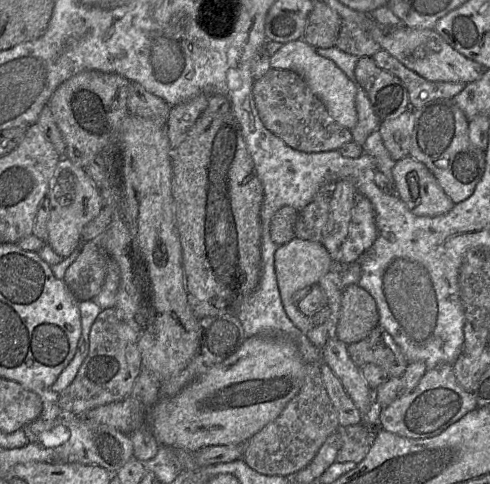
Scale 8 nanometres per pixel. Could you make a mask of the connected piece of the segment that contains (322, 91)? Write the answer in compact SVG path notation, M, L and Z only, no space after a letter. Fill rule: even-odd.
M303 39L287 42L270 57L271 68L292 70L298 73L311 91L324 103L329 114L341 126L352 130L358 120L355 104L357 88L348 76L330 59L319 55Z

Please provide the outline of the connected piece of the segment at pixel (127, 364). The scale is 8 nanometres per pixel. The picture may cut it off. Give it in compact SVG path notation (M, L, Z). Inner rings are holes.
M114 307L101 310L89 333L89 351L74 380L57 395L65 414L85 415L89 410L129 396L141 369L136 336L117 316Z

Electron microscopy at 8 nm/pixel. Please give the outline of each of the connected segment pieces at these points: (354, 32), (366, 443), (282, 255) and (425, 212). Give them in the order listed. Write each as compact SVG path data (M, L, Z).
M342 20L335 47L359 58L372 57L382 49L366 30L348 20Z
M365 424L340 427L342 446L337 453L336 462L355 462L359 464L368 454L375 441L375 431Z
M295 237L289 243L277 248L275 253L275 271L278 286L285 311L294 325L304 334L313 329L310 317L304 315L292 296L298 290L317 285L320 279L333 269L333 260L320 242L309 241Z
M410 155L396 161L393 180L394 193L416 216L442 216L455 205L431 171Z

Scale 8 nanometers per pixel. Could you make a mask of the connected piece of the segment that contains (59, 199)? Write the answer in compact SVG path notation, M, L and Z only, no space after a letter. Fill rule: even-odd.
M67 157L61 158L50 181L47 197L50 201L50 216L47 224L46 243L62 258L69 256L81 243L83 228L95 219L104 207L100 189L85 172Z

